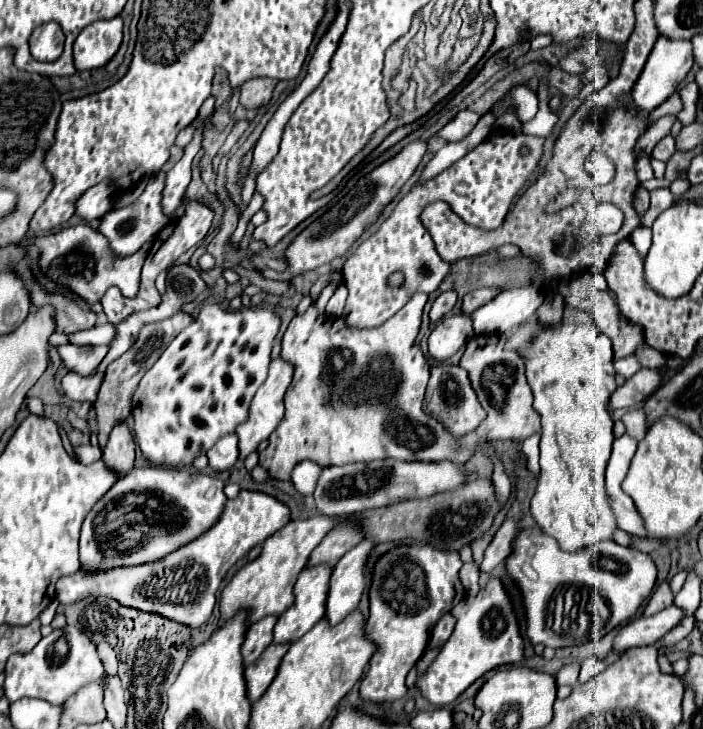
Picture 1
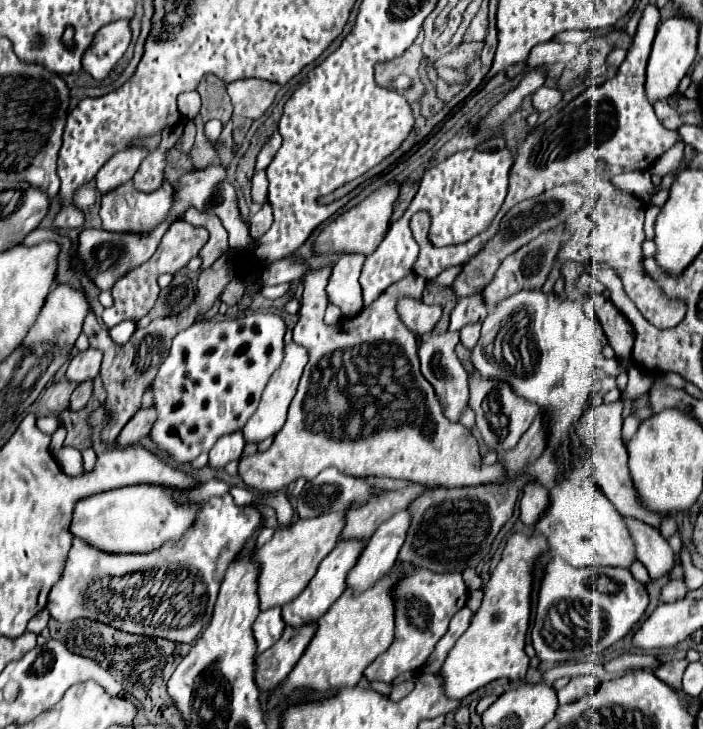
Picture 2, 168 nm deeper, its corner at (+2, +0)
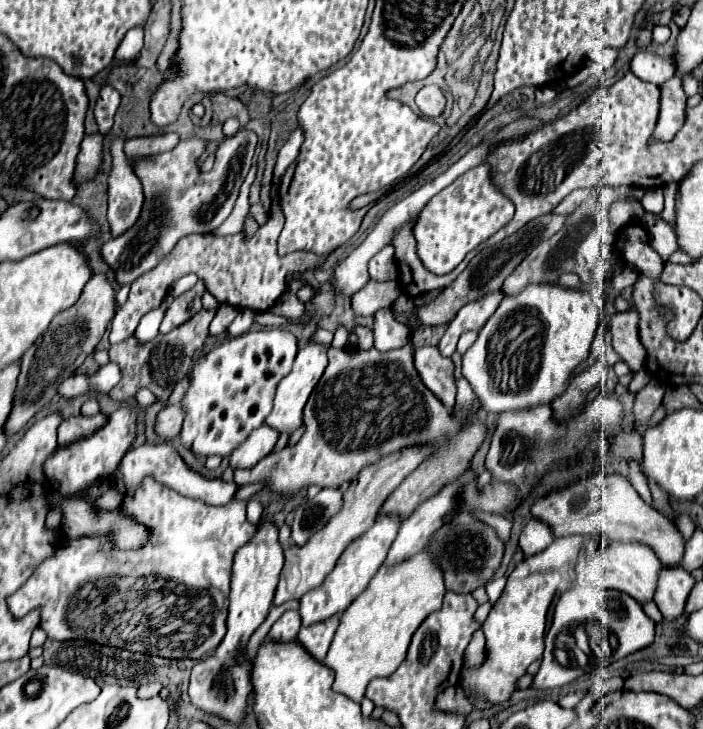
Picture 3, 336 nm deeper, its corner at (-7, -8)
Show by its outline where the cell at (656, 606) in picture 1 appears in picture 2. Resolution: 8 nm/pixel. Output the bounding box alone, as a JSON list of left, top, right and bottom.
[659,580,687,602]

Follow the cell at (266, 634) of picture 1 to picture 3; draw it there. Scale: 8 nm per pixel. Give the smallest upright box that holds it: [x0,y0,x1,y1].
[268,610,300,642]

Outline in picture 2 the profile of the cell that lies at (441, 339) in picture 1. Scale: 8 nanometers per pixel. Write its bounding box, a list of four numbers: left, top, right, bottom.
[449,294,489,332]

